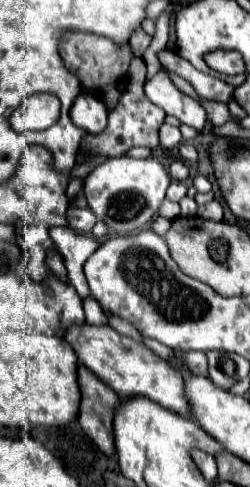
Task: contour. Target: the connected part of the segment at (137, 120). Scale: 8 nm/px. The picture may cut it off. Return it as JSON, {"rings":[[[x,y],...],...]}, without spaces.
{"rings":[[[136,58],[132,60],[130,64],[130,70],[128,70],[128,88],[126,92],[120,96],[118,104],[114,110],[108,112],[108,124],[106,128],[100,132],[100,134],[86,134],[80,148],[84,150],[84,164],[94,158],[94,156],[108,156],[108,158],[114,158],[114,156],[122,156],[126,154],[130,148],[134,146],[146,146],[146,148],[156,148],[160,142],[158,142],[158,130],[160,126],[164,124],[164,110],[158,108],[156,104],[152,104],[142,86],[144,86],[144,80],[146,80],[146,64],[142,58]]]}

